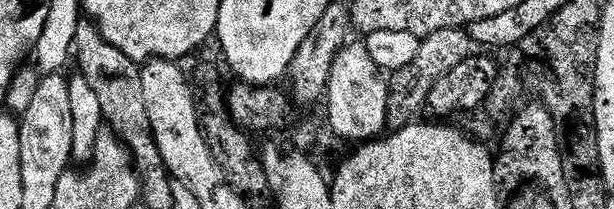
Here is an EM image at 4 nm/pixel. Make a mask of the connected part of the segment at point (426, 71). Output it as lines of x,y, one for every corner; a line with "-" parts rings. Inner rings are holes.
454,26
453,28
441,28
441,32
433,32
426,35
420,41
419,51
414,57
413,62
392,73
389,78
389,89
387,92
387,124
392,131
401,129
412,121
411,118
420,109
421,111
427,105
427,93
461,60
469,60
475,57
477,47
470,33
466,29

